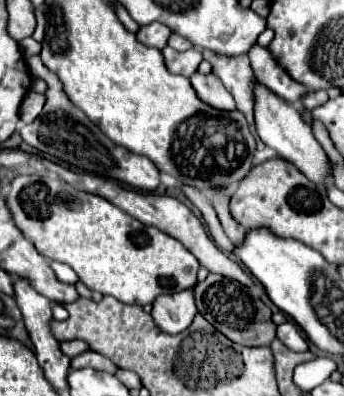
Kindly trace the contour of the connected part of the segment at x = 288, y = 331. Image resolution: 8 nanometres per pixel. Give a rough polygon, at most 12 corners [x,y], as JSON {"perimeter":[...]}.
{"perimeter":[[277,326],[277,338],[293,352],[309,350],[299,326]]}

